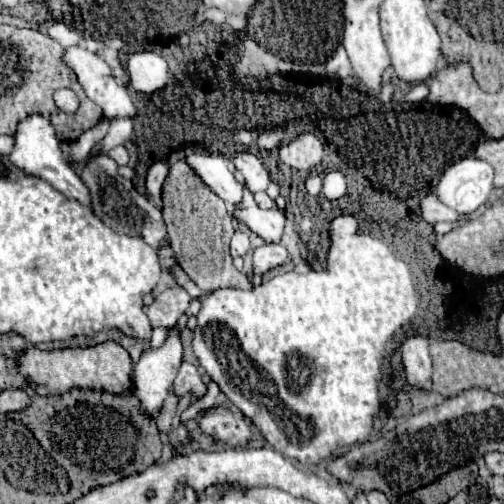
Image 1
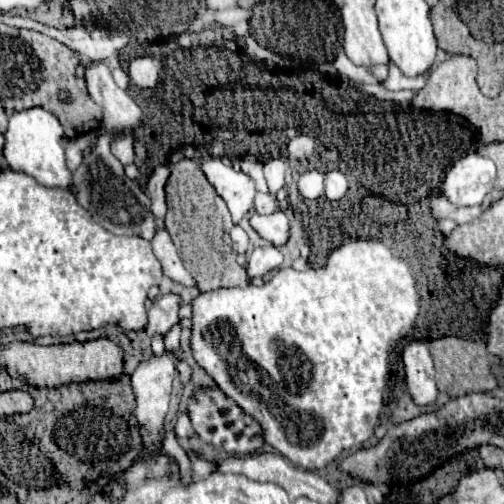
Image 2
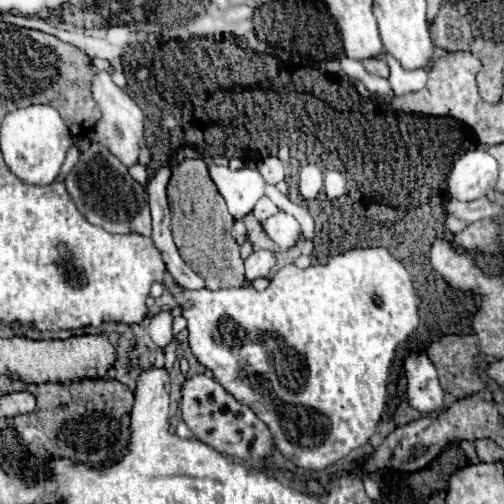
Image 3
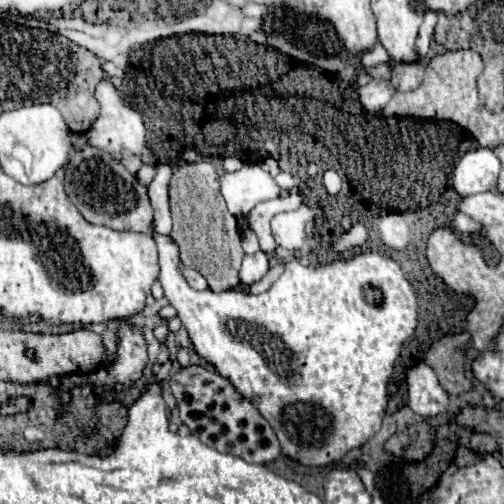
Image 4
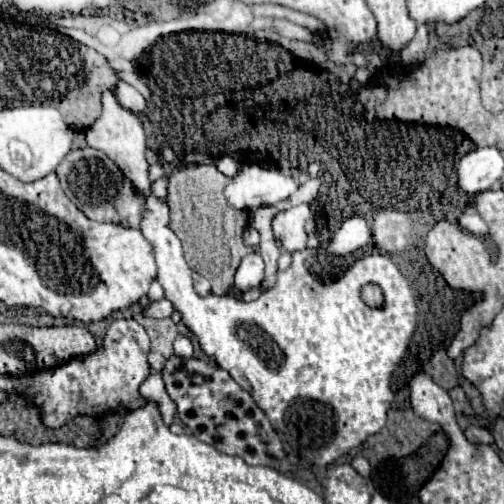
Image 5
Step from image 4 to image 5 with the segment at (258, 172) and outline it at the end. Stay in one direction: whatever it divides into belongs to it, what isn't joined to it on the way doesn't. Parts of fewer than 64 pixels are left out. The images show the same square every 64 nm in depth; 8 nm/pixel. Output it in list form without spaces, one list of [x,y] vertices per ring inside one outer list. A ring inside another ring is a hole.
[[[244,164],[224,188],[228,204],[236,210],[252,210],[270,206],[272,202],[288,198],[298,184],[280,170],[268,170],[258,164]]]

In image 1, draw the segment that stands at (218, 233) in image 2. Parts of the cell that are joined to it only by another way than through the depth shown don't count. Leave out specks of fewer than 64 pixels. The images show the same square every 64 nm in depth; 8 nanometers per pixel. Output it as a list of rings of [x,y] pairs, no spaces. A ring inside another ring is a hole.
[[[184,160],[170,166],[162,186],[162,214],[168,228],[168,242],[176,254],[178,264],[204,292],[218,288],[252,290],[248,276],[240,274],[230,258],[230,238],[234,234],[232,216],[222,198],[218,198],[186,164]]]

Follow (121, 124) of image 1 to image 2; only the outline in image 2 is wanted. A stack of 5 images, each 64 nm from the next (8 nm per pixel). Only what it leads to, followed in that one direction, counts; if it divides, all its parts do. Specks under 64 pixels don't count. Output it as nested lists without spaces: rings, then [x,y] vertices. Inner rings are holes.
[[[122,130],[106,132],[98,138],[92,152],[84,156],[84,162],[74,172],[74,184],[78,188],[76,200],[80,200],[80,206],[88,208],[92,212],[92,218],[100,222],[108,232],[112,234],[128,234],[128,236],[142,236],[144,240],[152,240],[158,232],[156,218],[150,210],[150,198],[142,192],[136,180],[130,180],[124,174],[122,164],[112,156],[110,146],[116,138],[122,138]]]

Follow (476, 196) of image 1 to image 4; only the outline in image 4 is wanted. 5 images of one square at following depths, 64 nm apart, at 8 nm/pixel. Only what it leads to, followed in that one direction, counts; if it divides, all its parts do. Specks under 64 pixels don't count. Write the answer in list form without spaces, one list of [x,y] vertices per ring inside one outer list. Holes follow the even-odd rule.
[[[476,148],[466,152],[452,174],[452,188],[460,198],[488,192],[496,186],[500,172],[500,160],[488,148]]]

